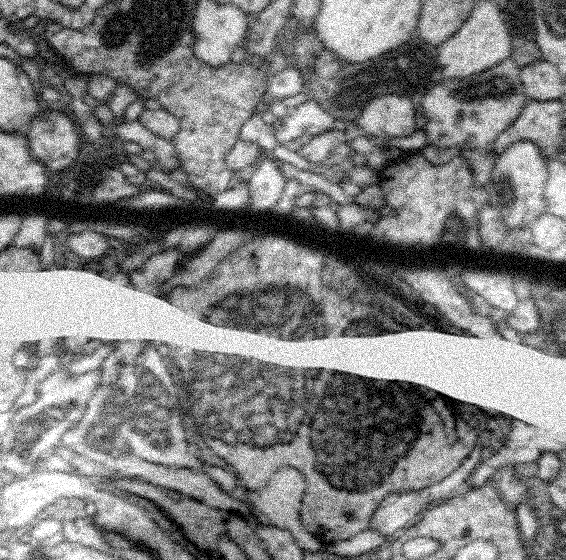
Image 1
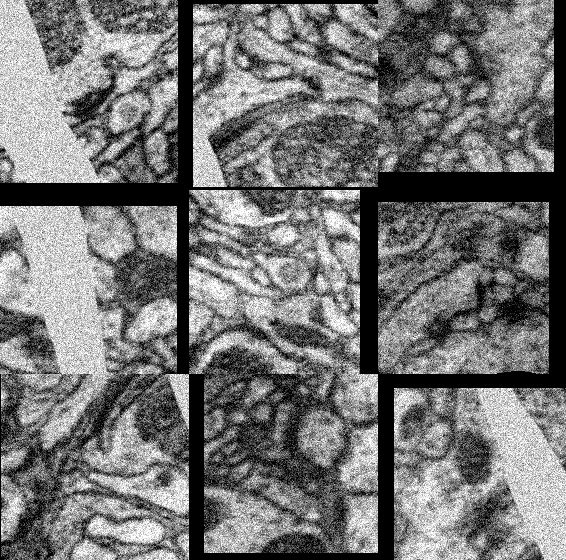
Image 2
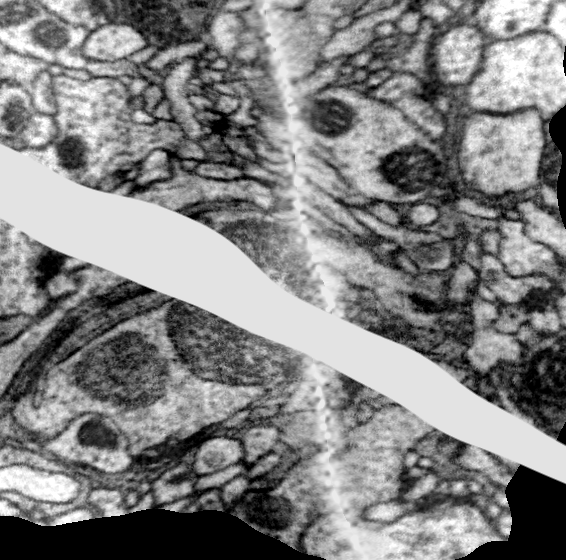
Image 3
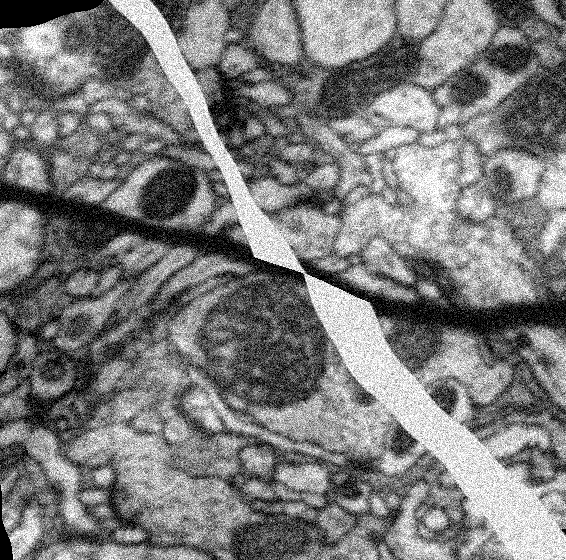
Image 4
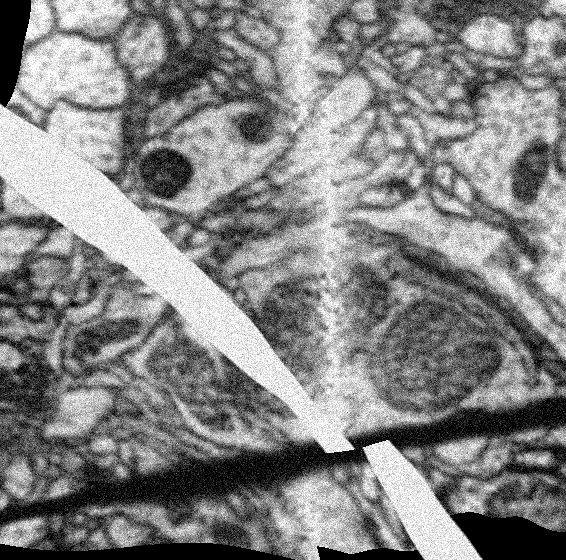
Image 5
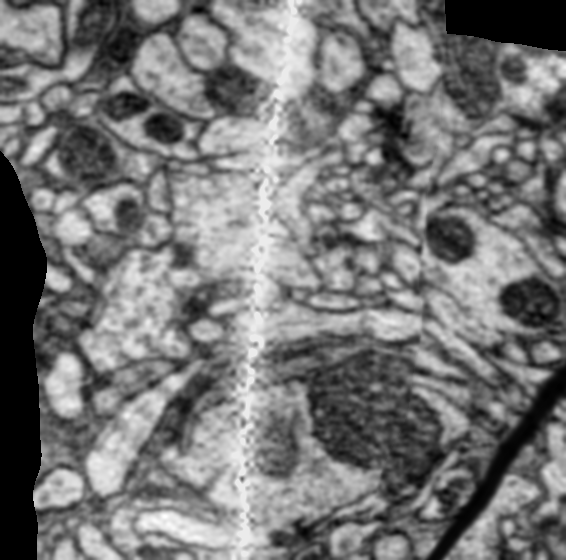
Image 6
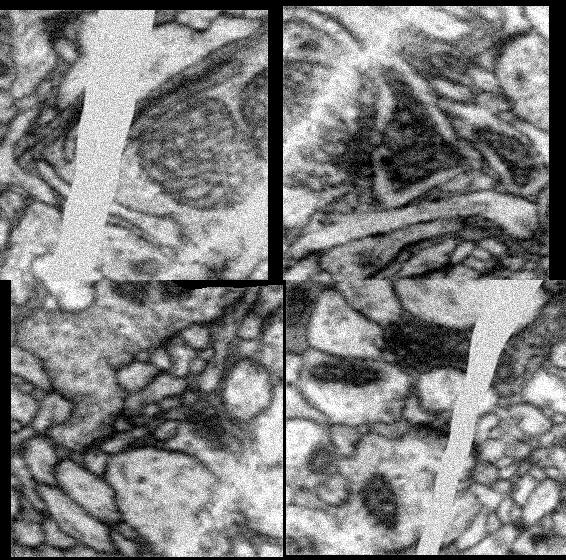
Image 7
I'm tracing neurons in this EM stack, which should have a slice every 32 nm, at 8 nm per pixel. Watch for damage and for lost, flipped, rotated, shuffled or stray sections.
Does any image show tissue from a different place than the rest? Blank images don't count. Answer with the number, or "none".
none

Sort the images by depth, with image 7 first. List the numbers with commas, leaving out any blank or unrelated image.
7, 1, 5, 2, 3, 6, 4

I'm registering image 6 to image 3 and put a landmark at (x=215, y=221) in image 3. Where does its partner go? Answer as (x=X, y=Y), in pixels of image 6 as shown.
(x=327, y=356)

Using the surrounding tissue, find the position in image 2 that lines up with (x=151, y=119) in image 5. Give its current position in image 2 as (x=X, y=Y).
(x=313, y=503)

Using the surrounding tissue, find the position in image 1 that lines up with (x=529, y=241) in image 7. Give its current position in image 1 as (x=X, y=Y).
(x=9, y=526)

